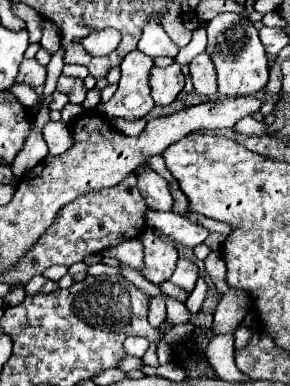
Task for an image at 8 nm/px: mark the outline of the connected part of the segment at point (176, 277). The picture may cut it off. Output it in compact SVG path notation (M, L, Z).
M181 257L177 261L177 269L173 271L173 275L171 275L169 281L175 283L175 285L179 285L179 287L183 287L183 289L187 289L187 291L193 291L197 277L199 277L197 275L197 265L191 259Z

